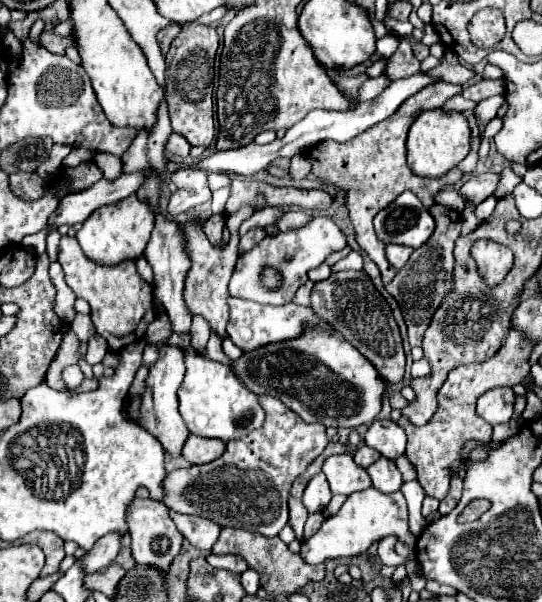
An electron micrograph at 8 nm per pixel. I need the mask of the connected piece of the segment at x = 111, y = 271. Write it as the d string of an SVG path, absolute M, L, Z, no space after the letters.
M62 236L60 240L60 252L58 252L58 262L64 268L66 274L66 284L74 290L78 298L84 298L92 312L92 324L96 328L96 334L108 340L108 346L112 352L120 352L124 346L134 344L136 338L136 328L142 322L140 330L140 340L146 334L148 324L156 318L154 310L154 288L146 280L142 280L134 268L132 260L124 260L114 266L100 266L94 260L90 260L76 238L72 236Z

